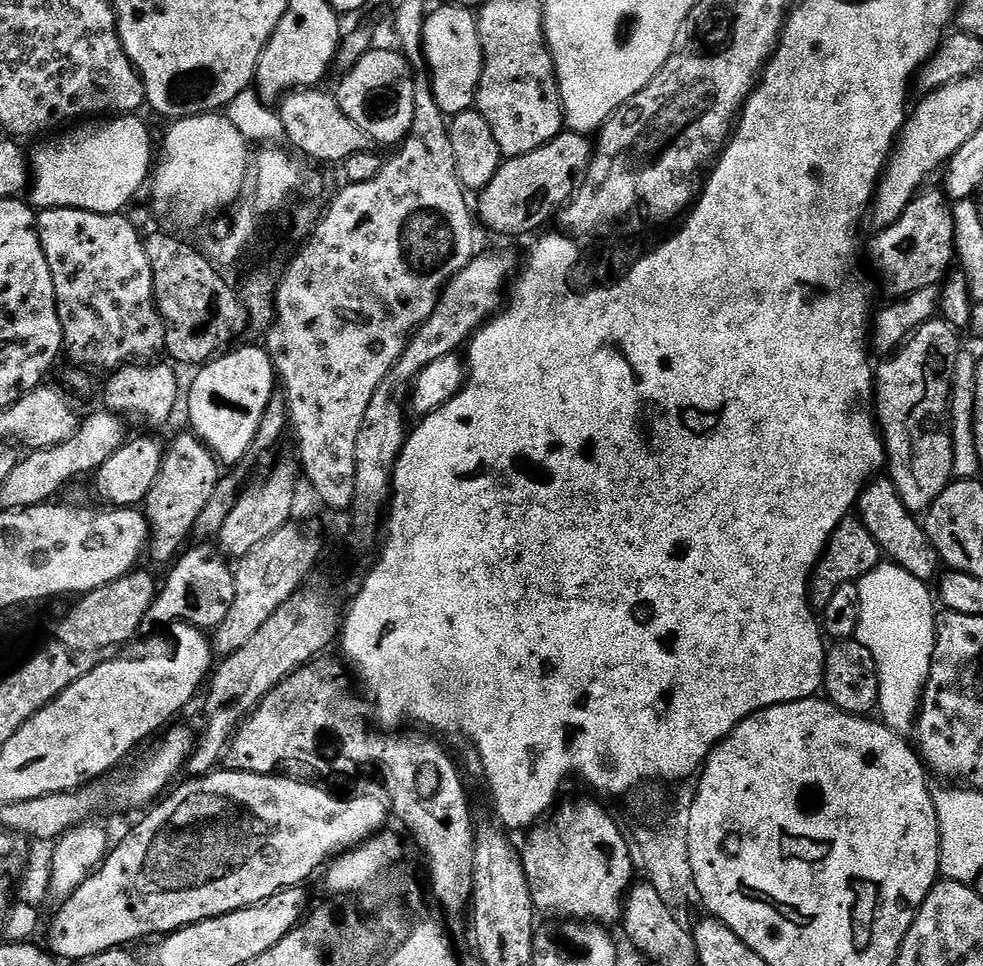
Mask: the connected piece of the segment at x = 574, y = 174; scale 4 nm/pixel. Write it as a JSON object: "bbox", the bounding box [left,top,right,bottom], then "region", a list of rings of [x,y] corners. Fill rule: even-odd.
{"bbox":[474,130,593,236],"region":[[[562,130],[550,142],[538,146],[538,150],[505,159],[498,174],[478,194],[480,201],[477,204],[475,201],[474,212],[479,223],[500,236],[539,233],[539,228],[575,197],[592,160],[593,147],[593,141],[585,133]]]}

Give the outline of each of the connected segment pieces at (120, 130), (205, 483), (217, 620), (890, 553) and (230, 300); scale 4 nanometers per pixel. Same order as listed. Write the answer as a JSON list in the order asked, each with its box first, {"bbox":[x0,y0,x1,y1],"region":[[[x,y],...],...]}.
[{"bbox":[30,114,154,214],"region":[[[120,114],[112,120],[109,124],[100,124],[104,122],[84,122],[76,128],[73,132],[68,132],[65,136],[60,136],[57,140],[45,139],[40,149],[36,153],[31,153],[30,156],[30,193],[32,192],[31,203],[35,205],[37,209],[43,210],[45,208],[81,208],[87,212],[106,212],[109,214],[120,214],[125,211],[124,207],[135,198],[140,192],[140,187],[147,185],[150,180],[150,173],[154,168],[154,140],[152,144],[152,136],[148,133],[146,125],[140,121],[141,117],[136,114]]]},{"bbox":[142,430,221,563],"region":[[[185,430],[173,438],[172,445],[164,448],[160,473],[142,505],[150,529],[150,556],[152,552],[158,563],[175,561],[181,555],[183,544],[190,540],[192,527],[198,522],[198,514],[206,510],[206,502],[210,502],[221,479],[221,465],[191,431]]]},{"bbox":[147,546,236,630],"region":[[[196,546],[190,552],[185,551],[175,561],[168,581],[163,581],[156,601],[150,606],[147,623],[171,626],[177,621],[192,624],[201,630],[214,630],[230,614],[230,606],[234,602],[236,577],[231,567],[223,564],[225,561],[212,560],[212,552],[208,546]]]},{"bbox":[858,478,942,582],"region":[[[876,478],[864,485],[864,493],[858,501],[858,518],[866,526],[866,530],[870,530],[881,553],[891,563],[906,570],[906,574],[914,574],[914,578],[925,582],[935,581],[941,575],[942,561],[938,550],[930,542],[921,521],[904,505],[902,498],[898,498],[892,480]]]},{"bbox":[144,232,249,365],"region":[[[164,232],[147,233],[144,236],[144,249],[146,258],[150,258],[156,309],[165,322],[164,347],[167,359],[177,365],[207,364],[217,353],[227,349],[231,345],[228,343],[244,327],[249,327],[248,312],[244,309],[241,293],[237,289],[235,292],[216,273],[219,272],[217,267],[205,255],[203,257],[190,248],[184,240],[167,236]]]}]

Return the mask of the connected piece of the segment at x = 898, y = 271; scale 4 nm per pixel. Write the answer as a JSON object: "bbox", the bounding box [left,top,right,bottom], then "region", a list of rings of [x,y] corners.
{"bbox":[867,191,956,298],"region":[[[921,191],[912,197],[906,210],[893,224],[879,229],[880,233],[873,238],[869,248],[867,245],[867,259],[868,256],[872,259],[885,290],[892,298],[903,298],[918,290],[937,287],[949,275],[948,267],[951,264],[953,267],[956,260],[956,231],[952,207],[943,191]]]}

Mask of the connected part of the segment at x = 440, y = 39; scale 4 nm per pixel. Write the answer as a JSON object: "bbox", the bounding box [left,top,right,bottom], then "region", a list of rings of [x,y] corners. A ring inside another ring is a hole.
{"bbox":[424,2,484,118],"region":[[[452,2],[445,8],[436,8],[424,17],[424,63],[430,77],[434,102],[445,117],[451,118],[469,111],[476,103],[476,87],[480,84],[484,69],[484,55],[480,45],[480,35],[476,29],[476,16],[473,9],[461,8],[459,3]]]}

